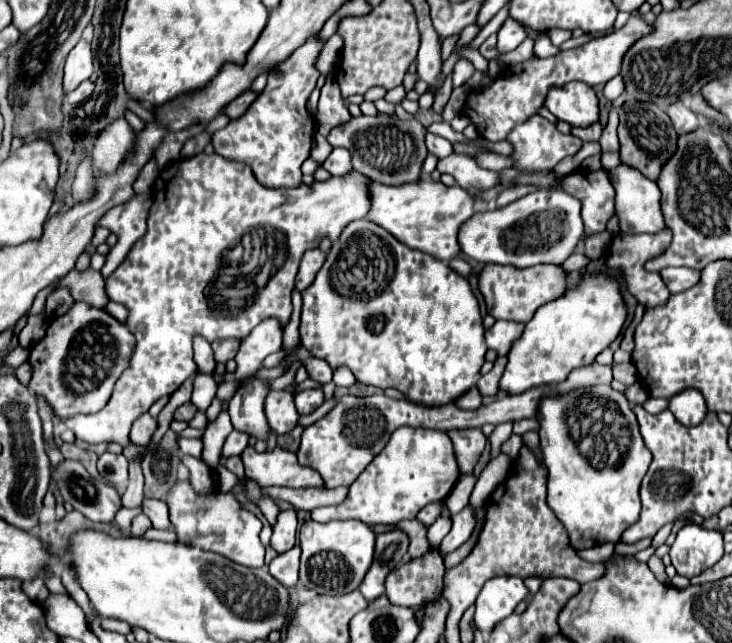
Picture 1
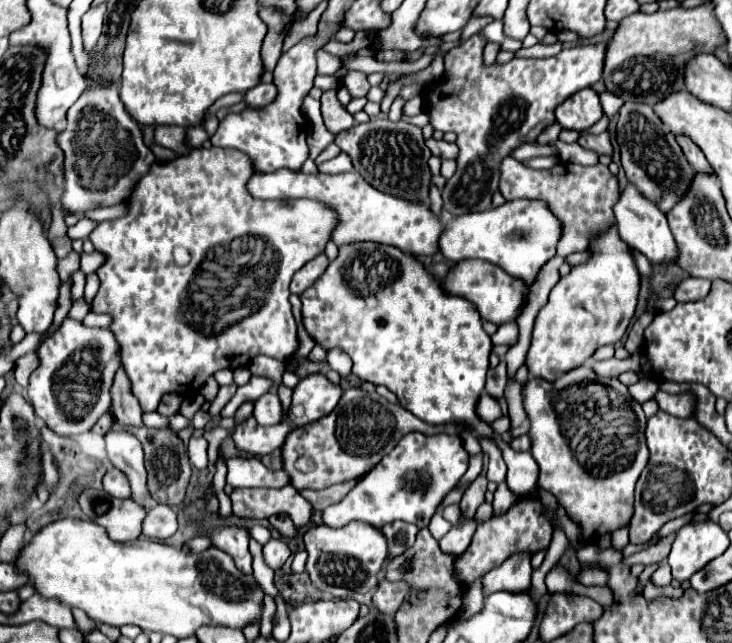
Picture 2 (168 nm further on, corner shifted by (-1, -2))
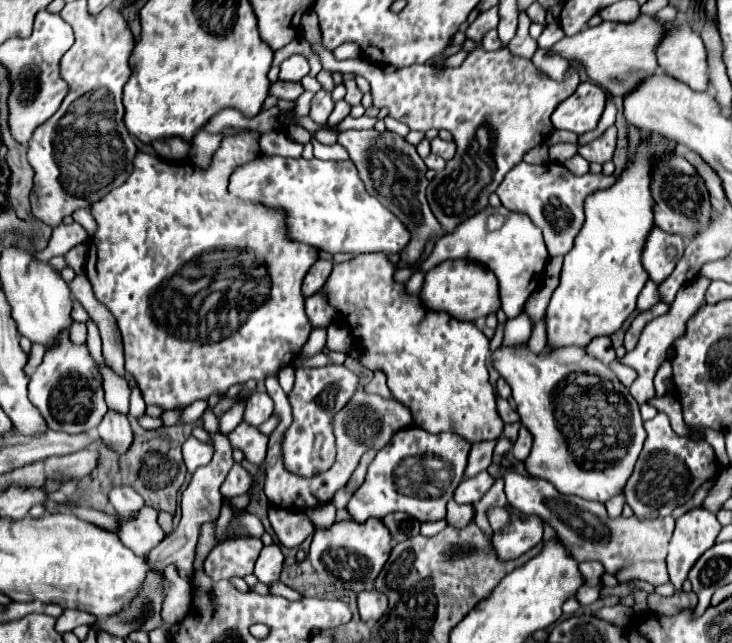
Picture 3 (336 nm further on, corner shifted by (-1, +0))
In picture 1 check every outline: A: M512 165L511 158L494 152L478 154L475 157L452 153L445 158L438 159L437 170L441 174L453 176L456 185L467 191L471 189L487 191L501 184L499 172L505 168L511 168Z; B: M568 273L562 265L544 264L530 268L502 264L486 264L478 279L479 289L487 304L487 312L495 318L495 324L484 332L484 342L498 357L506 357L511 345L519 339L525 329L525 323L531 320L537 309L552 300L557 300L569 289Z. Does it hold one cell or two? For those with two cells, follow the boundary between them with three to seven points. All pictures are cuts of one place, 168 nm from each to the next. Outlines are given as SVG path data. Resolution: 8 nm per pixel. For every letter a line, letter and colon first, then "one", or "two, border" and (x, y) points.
A: two, border (474, 157), (486, 169), (498, 172)
B: two, border (496, 320), (508, 319), (519, 321), (524, 325)

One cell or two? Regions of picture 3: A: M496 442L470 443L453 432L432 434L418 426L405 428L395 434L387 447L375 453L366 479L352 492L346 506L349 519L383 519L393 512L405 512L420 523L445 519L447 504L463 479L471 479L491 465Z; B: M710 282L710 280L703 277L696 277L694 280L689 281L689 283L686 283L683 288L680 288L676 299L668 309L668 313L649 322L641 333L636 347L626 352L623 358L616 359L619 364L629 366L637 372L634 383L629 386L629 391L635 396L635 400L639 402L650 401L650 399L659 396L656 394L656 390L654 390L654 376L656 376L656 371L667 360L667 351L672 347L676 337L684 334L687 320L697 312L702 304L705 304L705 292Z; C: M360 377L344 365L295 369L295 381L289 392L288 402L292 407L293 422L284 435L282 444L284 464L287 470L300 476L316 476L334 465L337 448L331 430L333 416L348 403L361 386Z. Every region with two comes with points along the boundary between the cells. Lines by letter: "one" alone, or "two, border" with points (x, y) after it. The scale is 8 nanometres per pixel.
A: two, border (471, 443), (463, 472), (465, 478)
B: one
C: one

